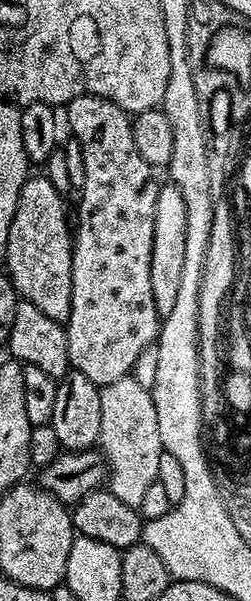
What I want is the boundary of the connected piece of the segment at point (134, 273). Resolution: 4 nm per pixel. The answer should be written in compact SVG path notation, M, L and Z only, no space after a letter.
M83 94L66 104L68 110L68 126L72 129L71 137L80 145L82 160L84 161L84 184L79 187L80 194L80 223L74 226L74 241L72 244L72 307L66 323L68 336L68 360L73 371L81 373L99 388L122 380L133 373L136 361L144 354L144 349L151 347L159 339L162 325L162 315L156 310L154 292L150 290L150 252L152 251L152 237L154 236L154 204L156 203L157 183L152 183L153 167L142 160L142 152L134 145L132 118L127 110L114 104L111 98L103 98L97 94Z

